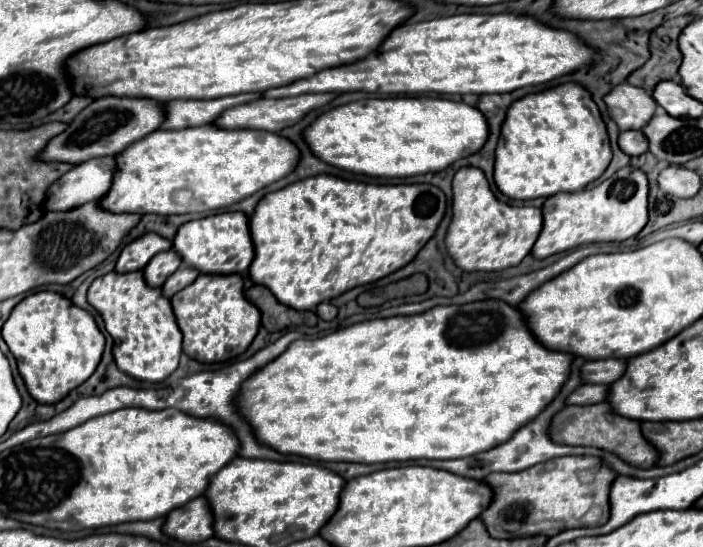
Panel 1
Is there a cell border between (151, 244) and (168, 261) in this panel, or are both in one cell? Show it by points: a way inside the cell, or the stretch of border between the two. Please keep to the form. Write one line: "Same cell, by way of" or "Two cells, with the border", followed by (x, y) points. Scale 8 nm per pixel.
Two cells, with the border (143, 271), (143, 269), (145, 269), (145, 267), (152, 261), (152, 258), (156, 257), (156, 254), (167, 252), (168, 250), (173, 249)

